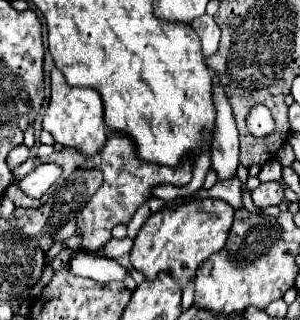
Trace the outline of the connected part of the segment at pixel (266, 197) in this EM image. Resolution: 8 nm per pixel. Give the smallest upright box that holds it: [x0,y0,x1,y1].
[252,182,284,208]

